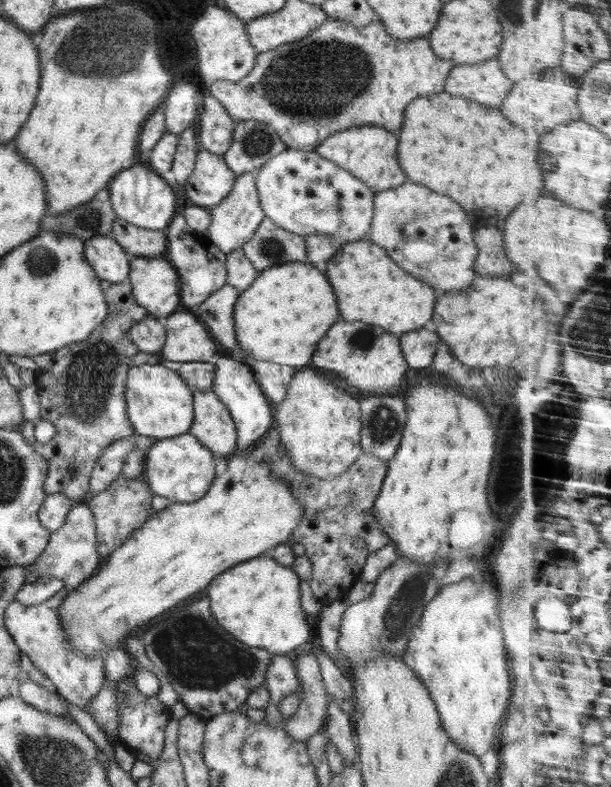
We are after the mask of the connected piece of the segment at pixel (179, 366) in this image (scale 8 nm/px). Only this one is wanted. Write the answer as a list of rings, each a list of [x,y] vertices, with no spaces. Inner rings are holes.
[[[163,359],[162,366],[178,372],[191,391],[206,392],[214,384],[215,365],[208,362],[172,362]]]

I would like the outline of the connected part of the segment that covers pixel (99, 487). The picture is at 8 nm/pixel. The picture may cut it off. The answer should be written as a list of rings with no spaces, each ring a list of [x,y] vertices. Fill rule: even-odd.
[[[134,432],[133,436],[116,440],[114,444],[106,447],[98,457],[89,480],[90,496],[106,490],[121,474],[125,458],[131,450],[146,452],[154,442],[151,437],[144,437]]]

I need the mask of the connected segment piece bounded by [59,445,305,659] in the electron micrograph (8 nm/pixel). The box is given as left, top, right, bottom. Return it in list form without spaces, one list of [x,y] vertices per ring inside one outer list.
[[[261,445],[227,456],[226,471],[212,481],[200,500],[190,504],[172,503],[155,511],[102,561],[88,580],[67,592],[59,608],[59,618],[72,649],[90,659],[98,652],[104,653],[106,646],[121,646],[134,628],[164,614],[200,590],[206,590],[218,573],[290,542],[292,531],[298,526],[304,511],[305,506],[293,498],[287,482],[273,476],[270,462],[262,455]]]

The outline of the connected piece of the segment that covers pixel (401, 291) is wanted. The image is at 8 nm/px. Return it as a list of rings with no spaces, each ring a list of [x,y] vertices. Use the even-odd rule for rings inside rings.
[[[368,238],[356,242],[345,242],[339,251],[326,263],[325,273],[329,283],[332,285],[341,320],[350,322],[365,322],[372,326],[382,328],[396,336],[422,328],[434,314],[435,301],[439,293],[429,284],[408,274],[404,268],[400,268],[378,244],[370,242]]]

